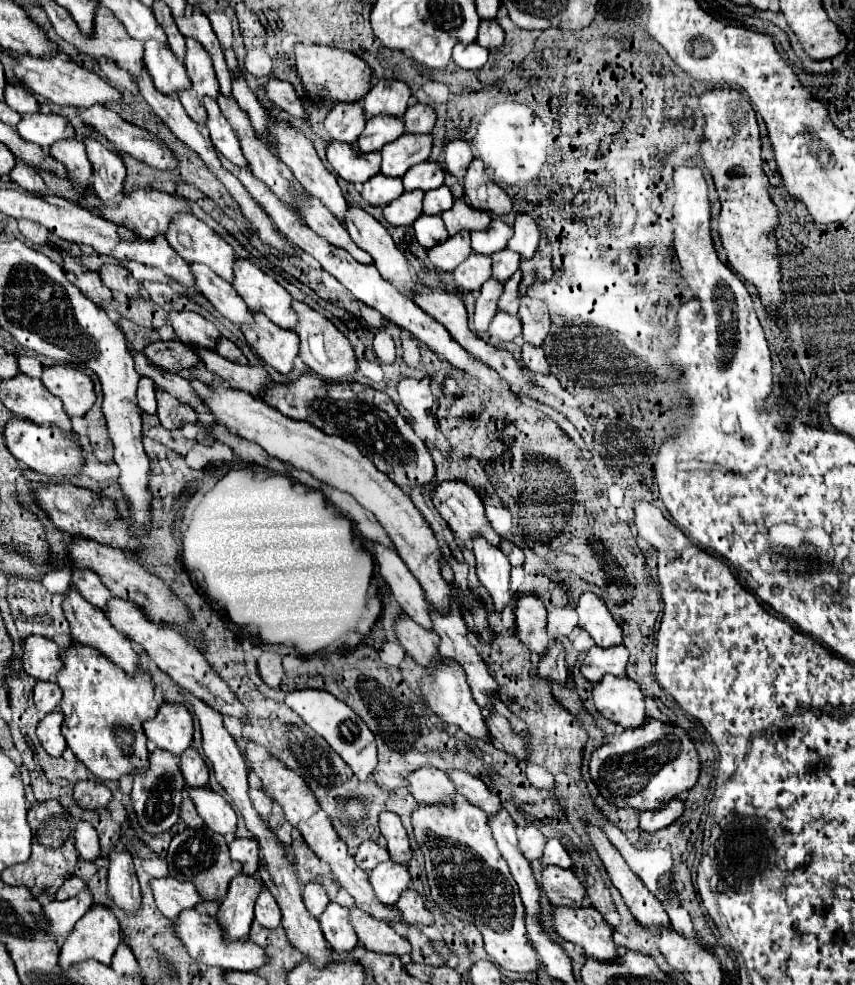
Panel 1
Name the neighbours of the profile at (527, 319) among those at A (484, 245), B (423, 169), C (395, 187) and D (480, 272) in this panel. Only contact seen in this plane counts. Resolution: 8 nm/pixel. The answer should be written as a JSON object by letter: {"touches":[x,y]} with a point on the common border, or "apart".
{"A":"apart","B":"apart","C":"apart","D":"apart"}

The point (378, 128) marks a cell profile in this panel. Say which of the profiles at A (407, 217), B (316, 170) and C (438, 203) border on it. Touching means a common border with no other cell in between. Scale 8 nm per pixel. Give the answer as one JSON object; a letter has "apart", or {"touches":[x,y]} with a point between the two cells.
{"A":"apart","B":"apart","C":"apart"}

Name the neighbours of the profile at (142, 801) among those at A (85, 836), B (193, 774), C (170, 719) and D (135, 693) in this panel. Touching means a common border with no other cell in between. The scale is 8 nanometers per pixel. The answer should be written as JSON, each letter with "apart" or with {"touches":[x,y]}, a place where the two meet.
{"A":"apart","B":{"touches":[181,775]},"C":{"touches":[168,752]},"D":{"touches":[146,769]}}

